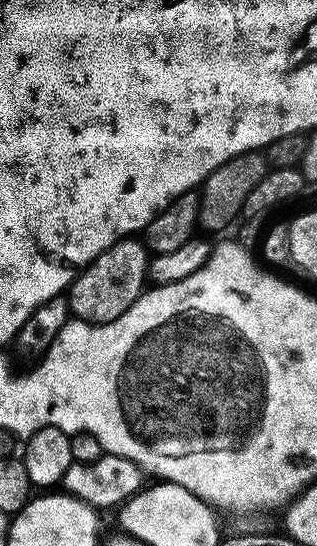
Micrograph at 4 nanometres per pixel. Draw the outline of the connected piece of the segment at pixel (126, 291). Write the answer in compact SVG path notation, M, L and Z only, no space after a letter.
M126 237L89 264L67 288L69 314L82 323L115 321L141 296L147 281L147 248L140 238Z

